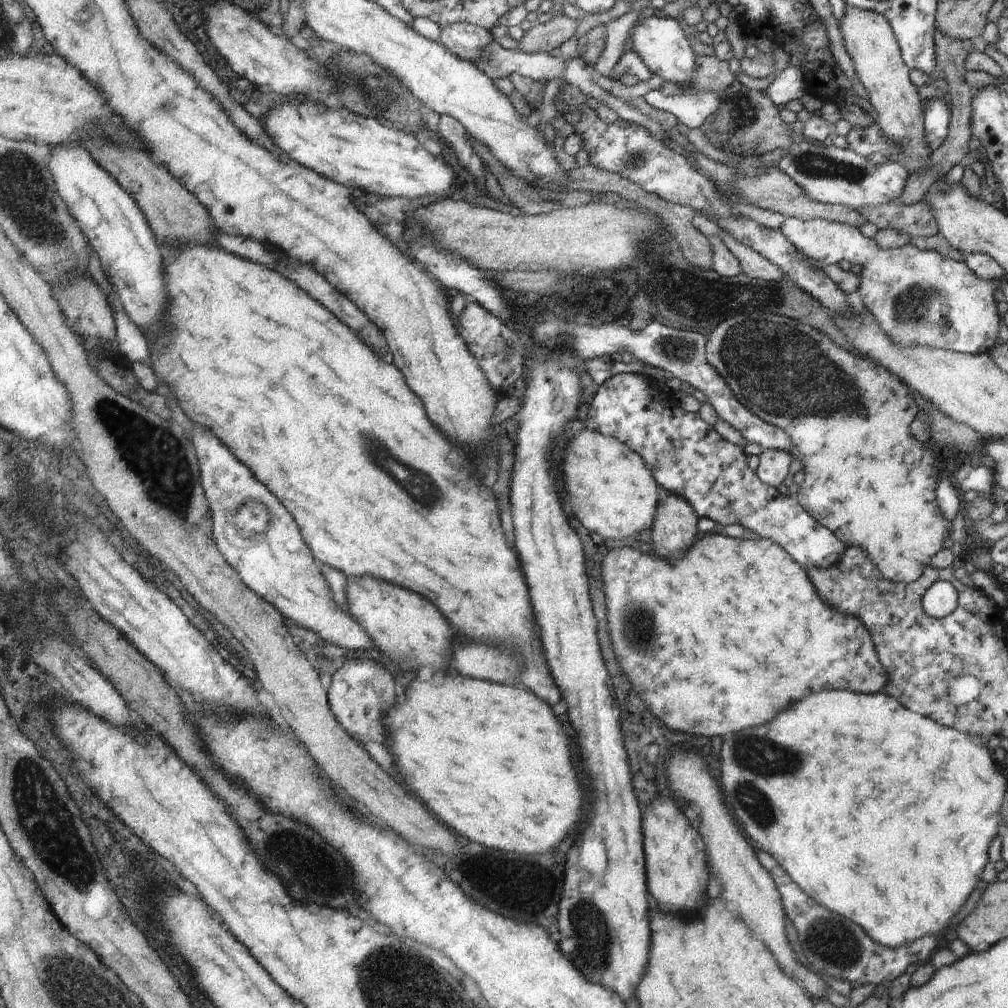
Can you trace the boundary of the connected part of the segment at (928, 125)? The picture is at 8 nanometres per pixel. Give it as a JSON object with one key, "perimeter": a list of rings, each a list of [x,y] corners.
{"perimeter":[[[929,98],[923,106],[923,126],[925,126],[925,142],[933,150],[939,150],[949,134],[951,112],[945,98]]]}

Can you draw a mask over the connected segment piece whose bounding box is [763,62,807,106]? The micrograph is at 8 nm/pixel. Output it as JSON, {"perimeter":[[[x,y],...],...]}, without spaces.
{"perimeter":[[[789,62],[789,66],[779,76],[775,76],[775,80],[763,90],[763,94],[775,106],[781,106],[781,104],[787,104],[797,98],[801,100],[805,90],[807,90],[807,86],[805,86],[803,72],[799,70],[799,66],[791,66],[791,62]]]}

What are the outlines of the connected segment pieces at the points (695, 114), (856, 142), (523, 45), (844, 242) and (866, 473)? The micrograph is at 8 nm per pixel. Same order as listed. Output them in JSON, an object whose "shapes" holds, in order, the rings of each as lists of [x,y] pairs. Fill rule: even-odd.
{"shapes":[[[[649,90],[643,100],[653,106],[655,110],[673,114],[679,122],[683,122],[689,128],[697,128],[705,122],[707,116],[711,116],[721,104],[723,98],[713,92],[695,92],[685,96],[665,96],[661,90]]],[[[875,122],[867,128],[851,128],[849,134],[845,136],[845,140],[847,140],[847,144],[845,144],[847,150],[851,150],[863,158],[867,158],[873,152],[879,152],[879,150],[889,152],[893,148],[893,144],[881,136],[879,126]]],[[[563,16],[563,18],[553,18],[547,24],[539,24],[539,22],[531,24],[531,28],[519,40],[519,52],[525,52],[525,54],[545,52],[545,54],[549,54],[553,48],[563,46],[569,38],[575,36],[577,20],[579,18],[571,20],[571,18]]],[[[785,218],[779,226],[779,232],[805,256],[809,256],[813,262],[821,262],[821,268],[839,264],[841,260],[847,260],[851,264],[861,266],[861,282],[857,288],[857,294],[861,296],[861,302],[867,312],[873,314],[877,324],[883,328],[883,332],[893,338],[899,344],[921,344],[929,346],[933,350],[949,350],[959,354],[971,354],[981,356],[989,354],[993,346],[997,344],[997,334],[1003,330],[1001,320],[995,316],[997,302],[993,300],[993,290],[999,288],[999,282],[987,282],[973,274],[965,262],[955,262],[949,258],[939,256],[937,252],[925,252],[917,250],[913,246],[883,250],[877,246],[873,238],[861,236],[859,228],[853,228],[849,224],[839,222],[825,222],[825,220],[797,220],[797,218]]],[[[751,312],[751,314],[739,314],[733,316],[729,320],[721,320],[717,322],[717,326],[713,330],[707,332],[707,346],[705,346],[705,358],[707,362],[723,376],[725,384],[731,388],[733,396],[755,416],[759,416],[763,422],[783,430],[791,442],[791,456],[793,460],[797,460],[801,464],[801,470],[805,474],[799,492],[797,492],[797,502],[799,506],[821,526],[825,526],[837,540],[841,540],[847,548],[861,548],[863,554],[867,554],[867,558],[873,562],[873,566],[879,570],[879,574],[895,584],[911,584],[915,582],[923,568],[927,568],[931,562],[931,558],[943,550],[943,542],[949,538],[949,522],[943,518],[937,500],[935,500],[935,488],[941,476],[941,462],[935,460],[933,456],[933,448],[929,448],[931,444],[927,442],[917,442],[911,434],[909,434],[909,426],[913,422],[913,418],[919,412],[919,406],[915,402],[915,392],[911,392],[911,388],[907,384],[901,382],[899,376],[895,376],[893,372],[889,372],[887,368],[875,364],[873,360],[867,360],[859,354],[851,354],[845,348],[841,348],[839,344],[835,344],[825,332],[815,330],[807,324],[801,324],[797,320],[779,316],[779,314],[765,314],[765,312]]]]}

